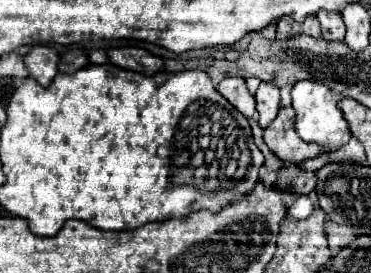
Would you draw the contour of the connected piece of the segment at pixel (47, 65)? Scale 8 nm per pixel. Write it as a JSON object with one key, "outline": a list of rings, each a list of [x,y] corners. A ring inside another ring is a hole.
{"outline":[[[36,45],[30,49],[30,53],[24,57],[24,61],[26,61],[30,75],[34,75],[42,87],[48,87],[58,73],[60,53],[52,47]]]}

